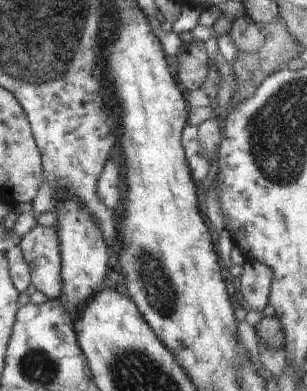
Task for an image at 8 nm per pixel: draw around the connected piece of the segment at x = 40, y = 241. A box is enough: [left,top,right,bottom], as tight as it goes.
[19,223,61,299]

